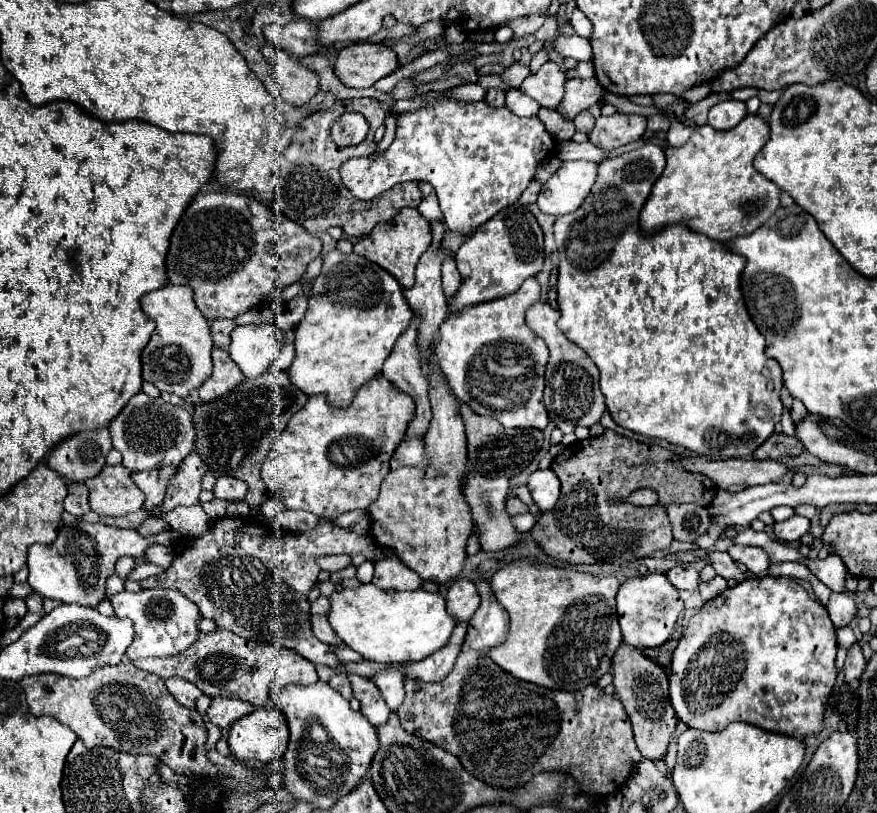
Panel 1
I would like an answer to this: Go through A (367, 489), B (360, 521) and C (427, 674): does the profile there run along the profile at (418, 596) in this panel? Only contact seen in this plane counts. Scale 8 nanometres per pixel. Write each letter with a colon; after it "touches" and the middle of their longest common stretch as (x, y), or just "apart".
A: apart
B: apart
C: touches (435, 650)

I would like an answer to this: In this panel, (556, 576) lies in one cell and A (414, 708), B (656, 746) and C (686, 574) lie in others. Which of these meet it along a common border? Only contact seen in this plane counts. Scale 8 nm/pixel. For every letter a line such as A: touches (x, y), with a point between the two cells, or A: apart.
A: touches (533, 682)
B: touches (612, 656)
C: apart

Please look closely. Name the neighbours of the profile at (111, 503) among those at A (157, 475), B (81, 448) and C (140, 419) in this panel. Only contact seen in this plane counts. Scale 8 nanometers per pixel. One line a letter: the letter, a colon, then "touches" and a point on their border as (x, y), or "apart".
A: touches (140, 489)
B: touches (97, 474)
C: touches (126, 467)

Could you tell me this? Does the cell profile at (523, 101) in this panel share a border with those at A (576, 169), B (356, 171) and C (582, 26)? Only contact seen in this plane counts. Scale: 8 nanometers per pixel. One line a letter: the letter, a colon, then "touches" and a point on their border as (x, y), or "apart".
A: apart
B: touches (516, 114)
C: apart

